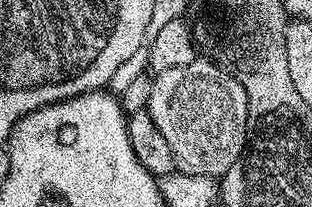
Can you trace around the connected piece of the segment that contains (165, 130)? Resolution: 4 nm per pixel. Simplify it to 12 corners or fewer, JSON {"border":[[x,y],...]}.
{"border":[[218,62],[159,71],[146,109],[179,173],[248,144],[246,88]]}

